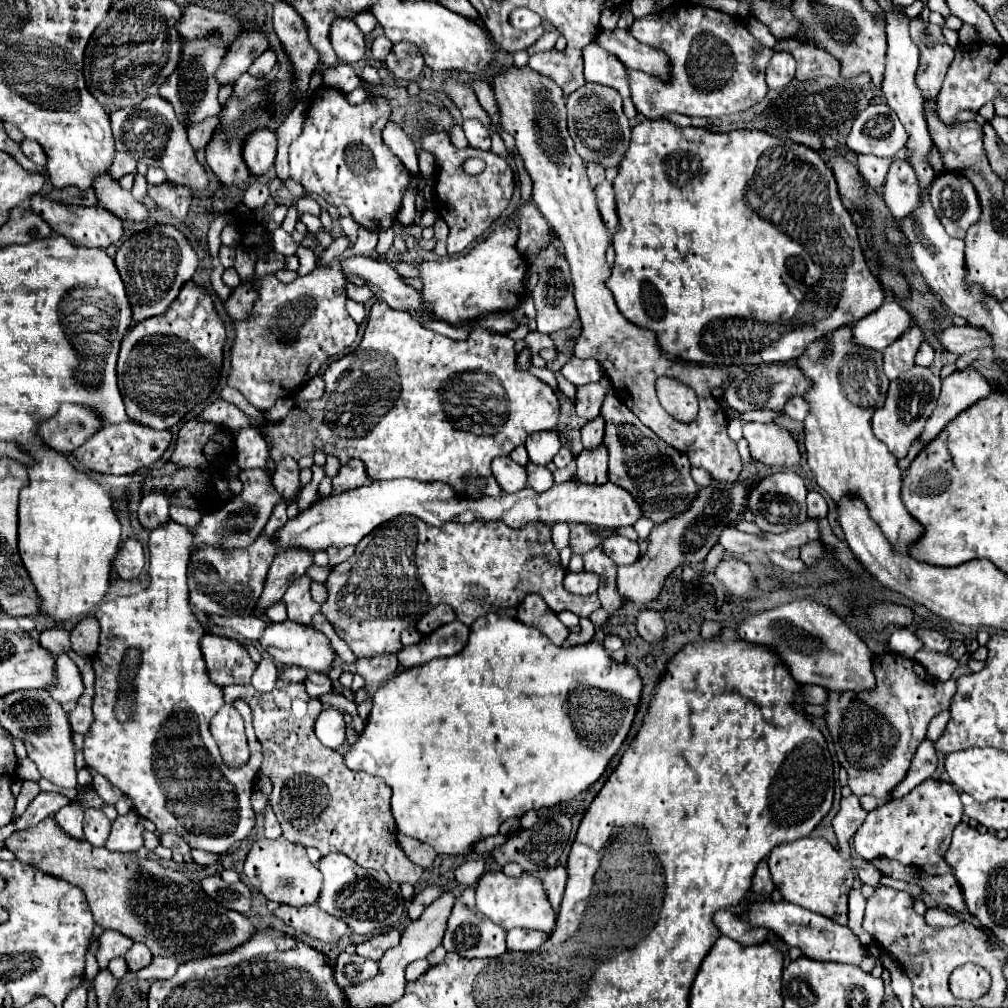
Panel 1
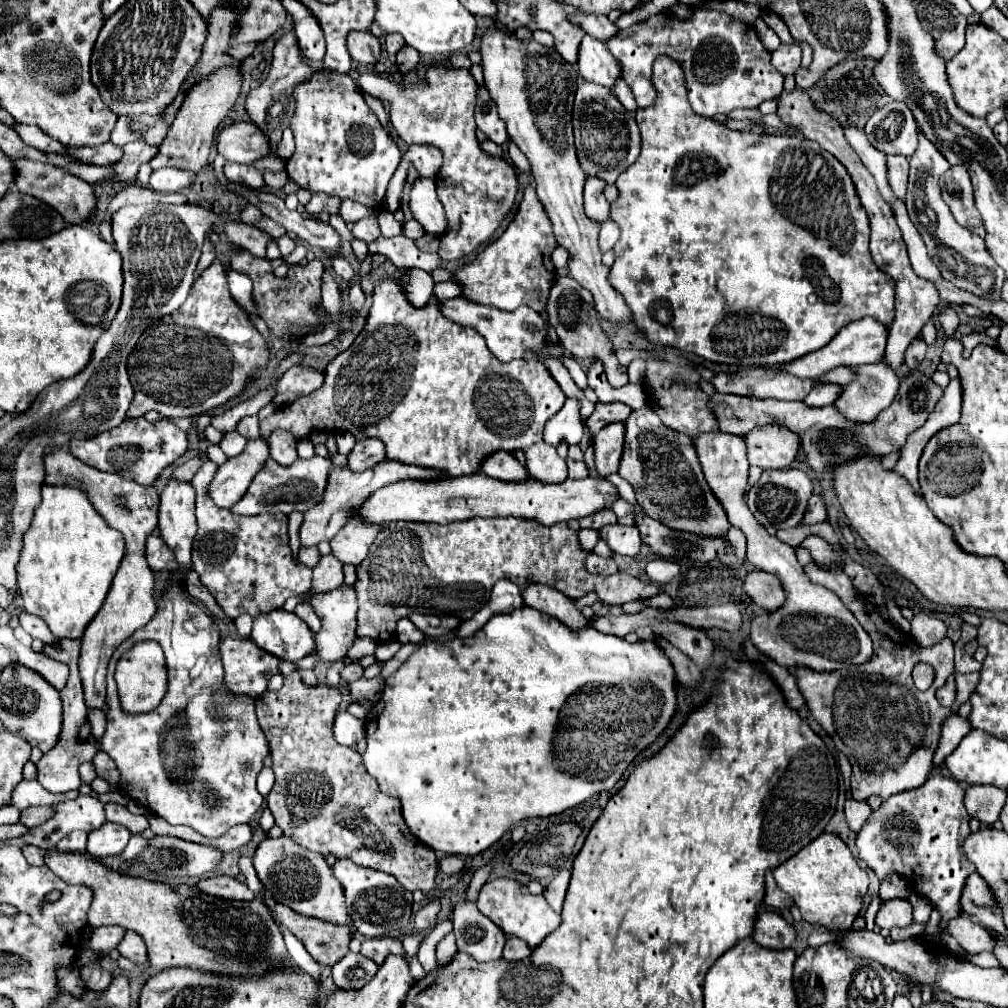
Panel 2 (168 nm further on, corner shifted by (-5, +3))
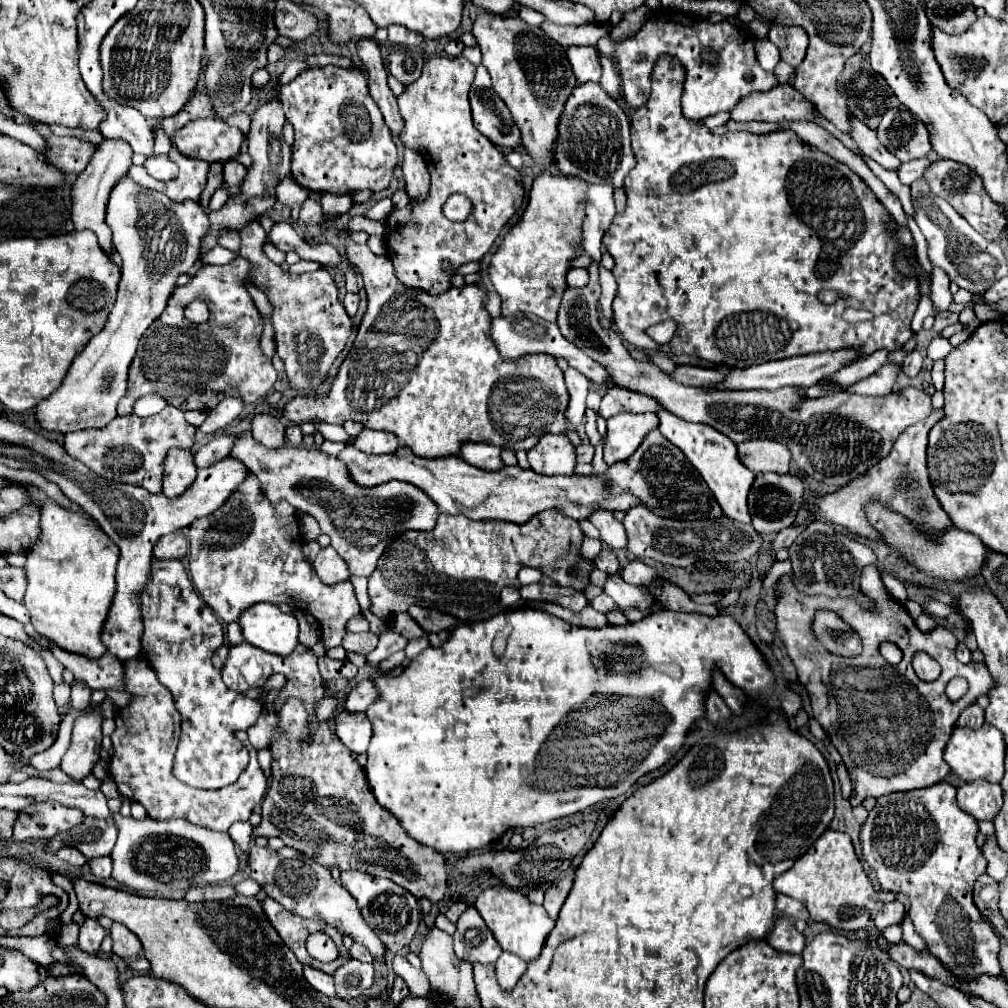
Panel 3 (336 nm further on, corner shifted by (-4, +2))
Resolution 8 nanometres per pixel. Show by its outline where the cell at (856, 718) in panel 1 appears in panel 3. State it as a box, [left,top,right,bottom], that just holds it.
[774,566,996,806]

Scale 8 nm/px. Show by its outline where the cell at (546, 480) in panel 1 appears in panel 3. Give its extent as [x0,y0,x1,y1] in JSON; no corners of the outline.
[528,434,576,474]

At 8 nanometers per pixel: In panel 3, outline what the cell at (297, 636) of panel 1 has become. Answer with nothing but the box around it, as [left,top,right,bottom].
[240,604,298,656]

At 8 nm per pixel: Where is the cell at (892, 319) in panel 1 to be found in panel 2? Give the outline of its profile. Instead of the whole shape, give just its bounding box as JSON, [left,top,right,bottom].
[779,319,889,379]

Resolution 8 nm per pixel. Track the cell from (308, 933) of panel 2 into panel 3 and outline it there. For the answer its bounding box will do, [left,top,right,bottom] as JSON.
[262,898,350,974]

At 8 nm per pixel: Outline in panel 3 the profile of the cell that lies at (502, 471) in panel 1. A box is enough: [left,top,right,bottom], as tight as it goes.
[460,444,502,470]

